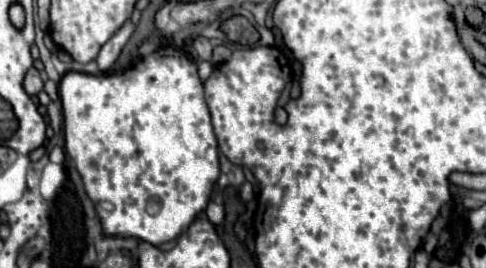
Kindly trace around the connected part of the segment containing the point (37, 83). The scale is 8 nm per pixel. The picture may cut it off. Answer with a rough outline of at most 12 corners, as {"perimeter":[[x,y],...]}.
{"perimeter":[[29,68],[23,88],[35,96],[43,88],[43,80],[35,68]]}

